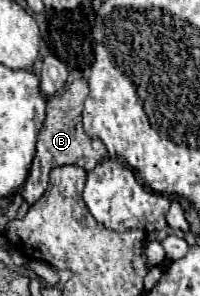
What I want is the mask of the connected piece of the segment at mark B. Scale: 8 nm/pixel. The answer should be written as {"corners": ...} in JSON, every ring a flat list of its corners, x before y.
{"corners":[[77,79,69,87,65,87,61,93,47,99,47,117,41,127,41,133,37,135,37,153,31,163,29,177,25,181,23,197,27,203,35,203,45,193,47,181,49,181,49,171,53,167,79,165,85,171,91,171,99,161,103,161,107,157,107,149,105,149,103,141,89,137,81,125,81,111,83,111,83,101,87,97,87,91,89,91,87,81]]}

